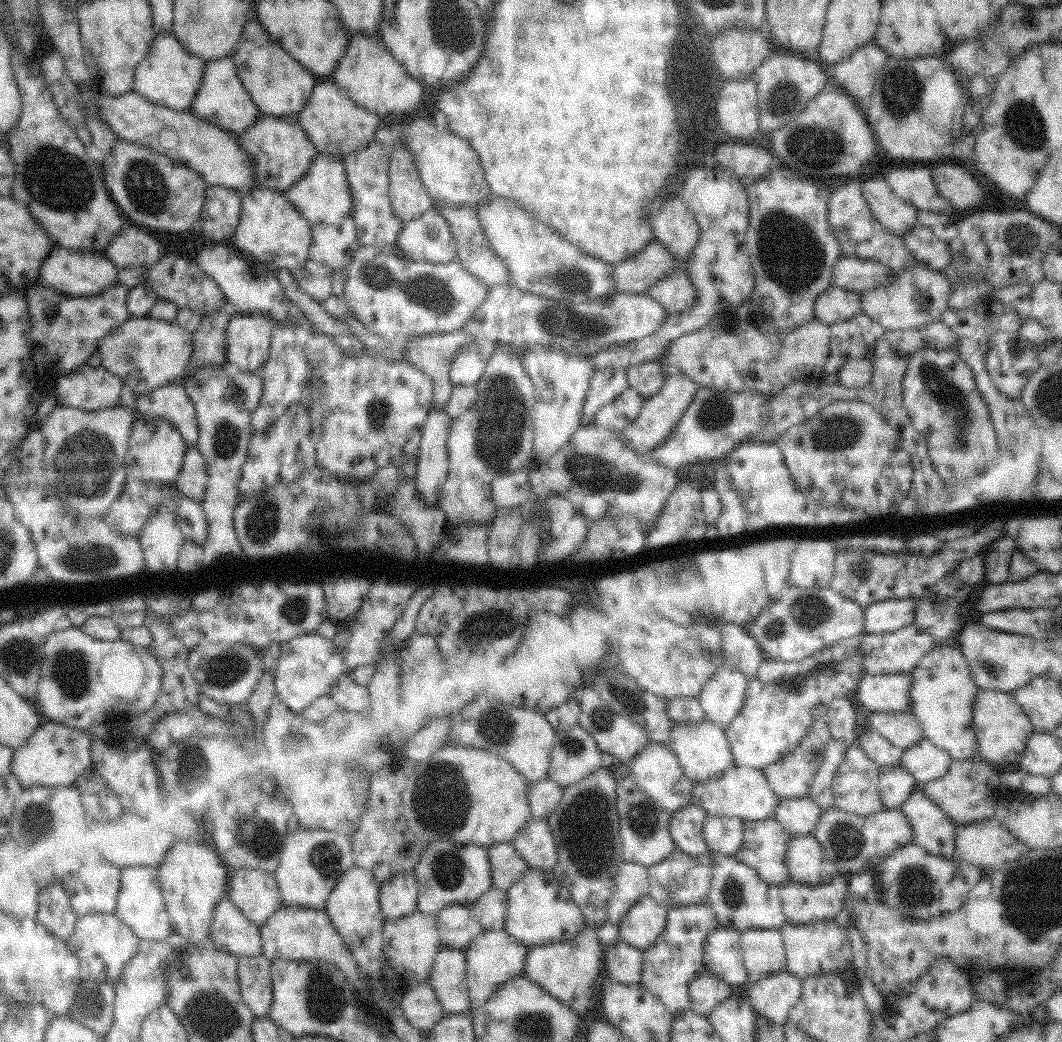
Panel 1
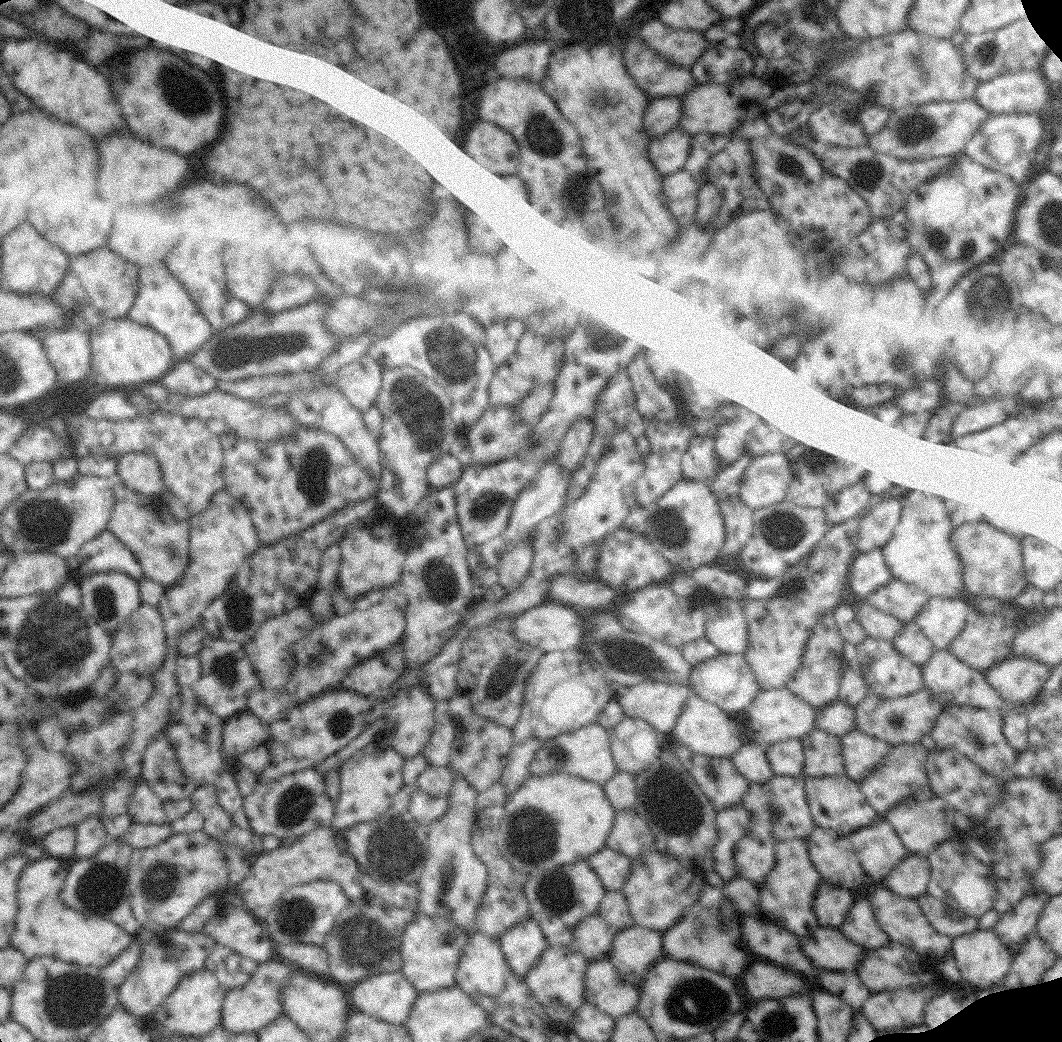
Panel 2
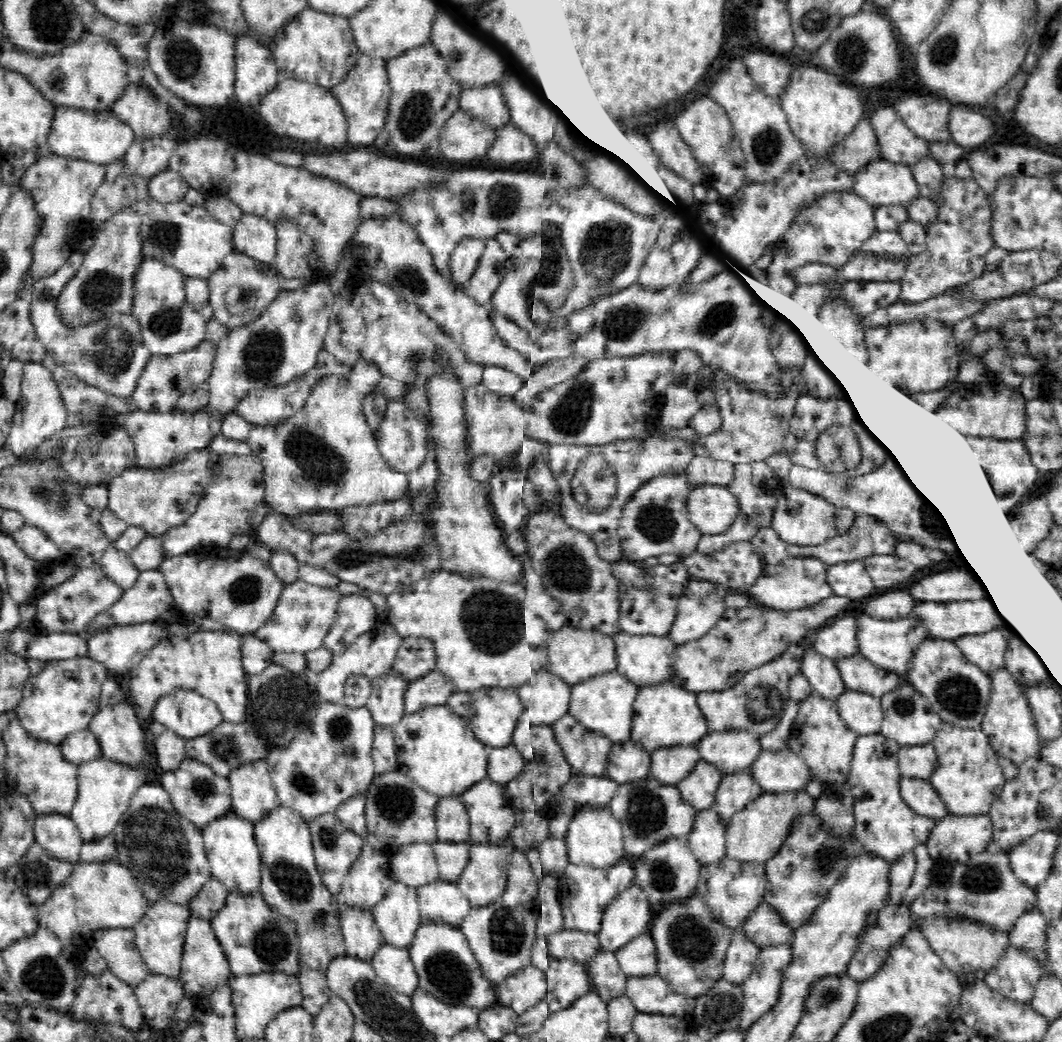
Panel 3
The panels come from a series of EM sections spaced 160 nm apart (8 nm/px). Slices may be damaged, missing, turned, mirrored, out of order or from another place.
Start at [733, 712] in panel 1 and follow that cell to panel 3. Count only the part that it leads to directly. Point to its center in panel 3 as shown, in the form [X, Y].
[703, 604]

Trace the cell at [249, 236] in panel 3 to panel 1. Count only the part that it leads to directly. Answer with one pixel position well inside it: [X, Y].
[249, 344]

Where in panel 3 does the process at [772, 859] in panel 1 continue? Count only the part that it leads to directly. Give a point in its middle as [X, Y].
[700, 788]

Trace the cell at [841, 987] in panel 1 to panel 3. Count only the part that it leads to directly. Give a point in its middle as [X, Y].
[761, 989]

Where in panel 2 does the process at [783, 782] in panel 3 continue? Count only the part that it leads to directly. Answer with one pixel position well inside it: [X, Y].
[897, 721]

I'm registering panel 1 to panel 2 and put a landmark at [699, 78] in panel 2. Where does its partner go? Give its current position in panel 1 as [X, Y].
[881, 257]

